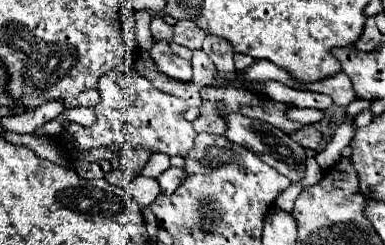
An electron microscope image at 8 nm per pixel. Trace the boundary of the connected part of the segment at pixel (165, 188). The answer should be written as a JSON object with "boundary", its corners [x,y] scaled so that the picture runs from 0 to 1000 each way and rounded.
{"boundary":[[[439,682],[434,698],[423,698],[423,714],[408,722],[423,796],[444,796],[465,763],[465,747],[475,747],[475,731],[481,731],[481,698],[460,682]]]}

